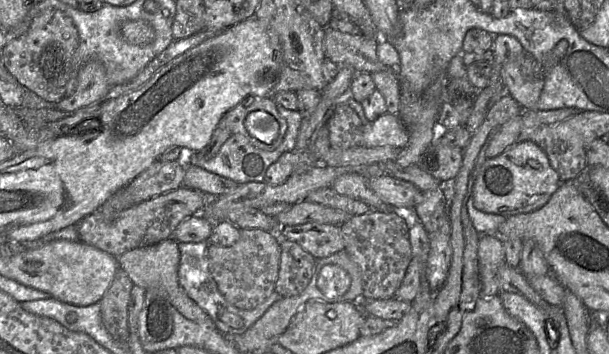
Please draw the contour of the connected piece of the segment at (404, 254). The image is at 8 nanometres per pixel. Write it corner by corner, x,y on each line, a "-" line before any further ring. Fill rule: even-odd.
373,210
361,215
352,215
340,225
340,229
345,242
344,250
359,266
361,272
361,300
393,298
413,258
407,221
394,210

